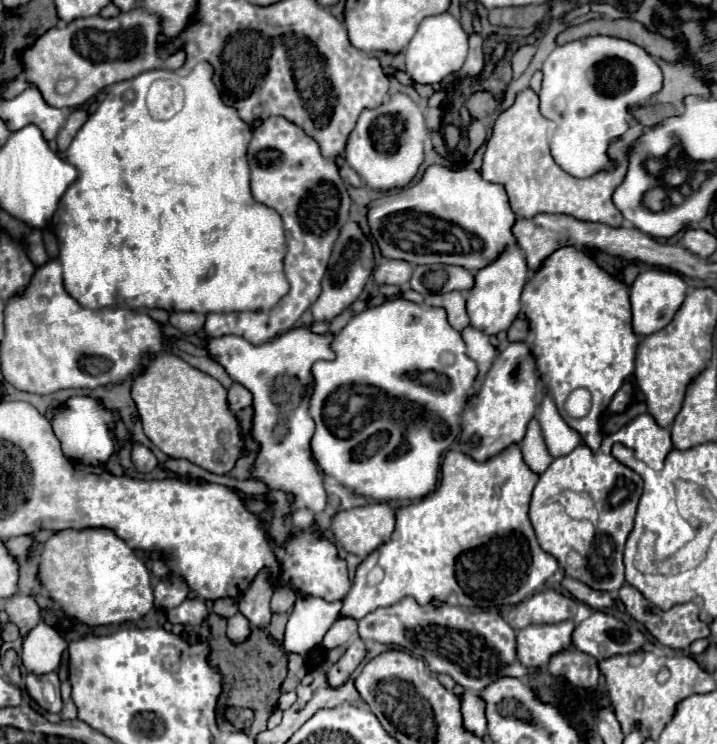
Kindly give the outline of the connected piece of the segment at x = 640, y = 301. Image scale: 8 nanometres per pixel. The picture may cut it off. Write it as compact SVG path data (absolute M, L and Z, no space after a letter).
M660 269L642 271L630 287L630 305L632 305L632 329L636 335L640 333L656 333L672 321L676 309L680 309L680 301L686 297L686 283L676 273L666 273Z

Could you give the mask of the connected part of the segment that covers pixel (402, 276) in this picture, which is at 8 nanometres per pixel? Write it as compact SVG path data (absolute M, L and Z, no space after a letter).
M388 259L384 261L380 267L374 269L374 281L378 285L386 283L386 285L396 285L396 287L404 287L408 285L412 277L412 265L408 261L396 261L396 259Z

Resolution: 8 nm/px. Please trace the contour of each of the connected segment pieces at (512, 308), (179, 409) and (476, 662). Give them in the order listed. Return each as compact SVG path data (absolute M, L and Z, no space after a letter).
M510 245L492 265L488 265L480 273L476 273L476 285L468 293L468 299L466 299L466 309L468 309L468 315L470 315L472 327L486 333L486 335L498 335L500 331L506 331L512 325L508 329L508 341L526 341L526 339L530 339L528 319L524 315L518 317L518 313L522 309L520 295L522 295L522 289L524 289L526 281L528 281L526 257L522 255L518 245Z
M162 353L146 365L144 373L138 375L132 383L132 399L136 403L146 437L168 457L188 459L190 463L194 463L214 475L226 475L228 471L234 469L236 461L242 455L246 455L240 421L230 411L226 387L220 385L220 381L212 379L210 375L190 367L184 359L180 359L174 353Z
M404 597L402 601L398 601L386 609L376 609L370 615L366 615L358 623L358 631L360 631L362 639L380 641L384 645L408 651L410 655L422 659L430 667L430 671L450 675L458 685L462 685L464 689L468 689L472 693L476 693L476 689L484 689L484 685L490 685L492 681L496 681L496 677L526 675L526 667L520 665L520 661L516 657L516 633L498 613L488 613L488 611L472 613L472 611L462 609L460 605L448 605L448 603L442 603L436 599L422 607L422 605L416 605L416 601L412 601L412 597Z

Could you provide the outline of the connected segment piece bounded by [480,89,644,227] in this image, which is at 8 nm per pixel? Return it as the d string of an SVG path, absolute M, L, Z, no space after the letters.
M524 89L518 93L516 103L498 117L492 137L486 143L480 173L486 181L504 185L510 207L518 217L532 219L538 213L564 213L580 221L596 221L610 227L620 227L624 217L612 203L612 193L624 181L628 169L628 151L642 133L644 127L640 123L634 123L620 141L612 143L612 149L608 153L612 153L612 159L618 165L612 173L596 173L596 177L576 179L554 163L546 137L546 119L538 109L538 95L532 89Z

